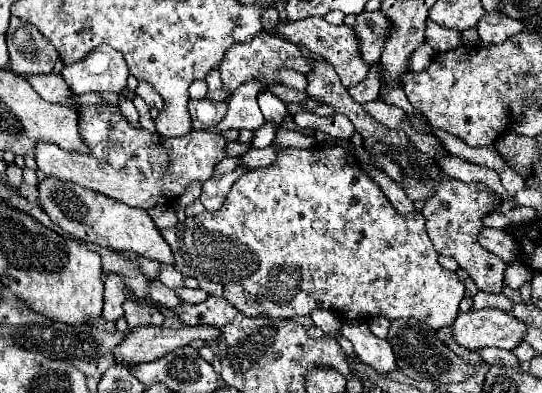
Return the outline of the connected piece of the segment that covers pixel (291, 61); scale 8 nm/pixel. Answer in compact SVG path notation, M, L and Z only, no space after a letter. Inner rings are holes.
M259 32L259 36L253 36L249 42L245 44L233 44L227 52L225 52L225 58L219 66L219 72L221 72L221 80L223 80L223 88L227 92L233 92L237 86L241 86L243 82L247 80L253 80L253 78L261 78L265 88L273 86L273 84L279 84L275 72L285 66L285 68L293 68L301 74L307 74L311 70L311 64L307 64L307 58L301 54L299 48L291 48L289 42L273 36L273 34L267 34L267 32Z

